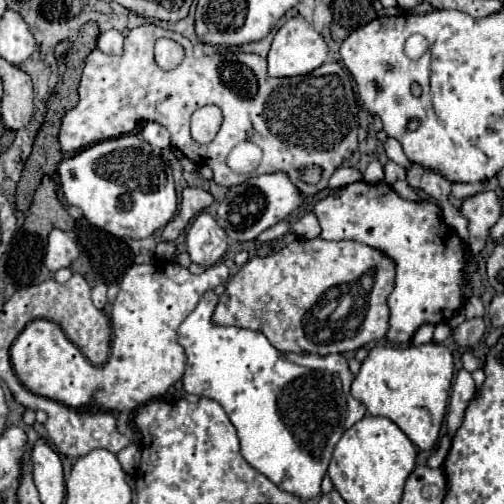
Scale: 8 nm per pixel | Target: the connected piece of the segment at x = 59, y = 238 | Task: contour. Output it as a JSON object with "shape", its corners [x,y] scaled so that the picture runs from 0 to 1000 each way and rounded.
{"shape":[[[105,454],[97,462],[97,482],[93,482],[93,506],[89,506],[89,526],[97,538],[113,538],[121,530],[137,530],[141,518],[149,518],[161,502],[151,464],[145,458],[121,458]]]}

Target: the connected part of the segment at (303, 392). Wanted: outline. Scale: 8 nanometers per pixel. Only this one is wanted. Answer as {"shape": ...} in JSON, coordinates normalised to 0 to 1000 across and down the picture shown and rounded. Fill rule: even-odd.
{"shape":[[[411,577],[355,649],[355,681],[371,700],[371,732],[363,744],[367,776],[427,792],[450,815],[478,875],[478,903],[498,927],[562,974],[597,990],[633,986],[637,950],[649,938],[657,899],[685,855],[685,780],[692,784],[700,756],[685,708],[673,700],[645,708],[629,700],[558,700],[514,657],[446,649],[419,637],[431,597],[431,585]],[[403,633],[419,641],[407,649],[407,641],[399,641]],[[601,724],[617,724],[617,732]],[[637,732],[665,732],[677,756],[665,740]]]}

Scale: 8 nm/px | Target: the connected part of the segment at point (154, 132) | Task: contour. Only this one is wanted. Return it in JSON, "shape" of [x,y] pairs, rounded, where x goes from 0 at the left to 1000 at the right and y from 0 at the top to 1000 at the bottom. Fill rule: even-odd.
{"shape":[[[292,240],[292,244],[288,244],[280,268],[284,268],[284,276],[288,276],[300,292],[319,292],[319,296],[327,296],[327,292],[335,292],[335,284],[339,284],[339,280],[335,280],[335,260],[331,260],[323,248],[304,244],[304,240]]]}

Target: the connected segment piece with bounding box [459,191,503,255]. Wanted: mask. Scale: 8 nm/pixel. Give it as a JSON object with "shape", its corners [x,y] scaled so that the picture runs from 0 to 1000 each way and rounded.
{"shape":[[[958,379],[927,391],[915,403],[919,431],[931,438],[931,494],[946,506],[970,482],[970,454],[986,442],[998,423],[998,399],[978,379]]]}

